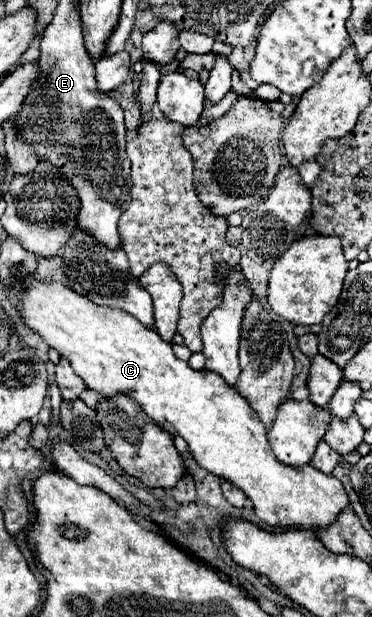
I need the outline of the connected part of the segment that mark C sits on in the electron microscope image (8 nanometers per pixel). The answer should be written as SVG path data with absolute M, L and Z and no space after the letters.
M31 280L23 294L19 296L19 314L23 324L41 336L51 348L55 348L61 356L71 360L73 370L83 378L87 388L99 392L101 396L113 394L127 394L141 404L145 414L159 424L171 436L181 436L187 442L189 452L193 454L195 462L237 484L247 498L253 502L253 510L267 526L279 528L327 528L335 518L337 512L349 506L349 498L335 476L327 476L317 472L311 464L305 466L287 466L279 462L267 442L267 430L261 424L259 416L249 408L249 402L235 390L225 384L215 372L197 372L185 360L179 360L173 354L169 342L161 340L155 330L145 328L141 322L133 320L133 316L111 310L107 306L97 306L87 296L77 294L73 288L67 288L61 282L45 282L45 280Z

